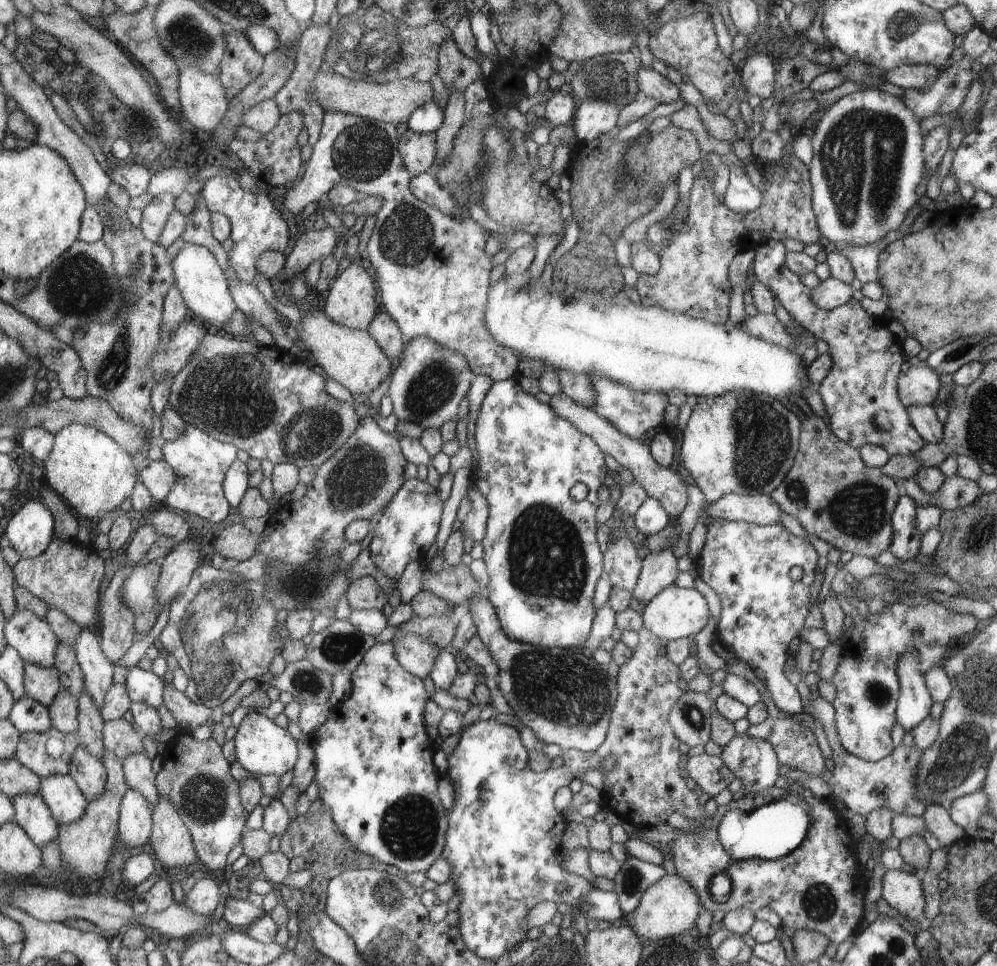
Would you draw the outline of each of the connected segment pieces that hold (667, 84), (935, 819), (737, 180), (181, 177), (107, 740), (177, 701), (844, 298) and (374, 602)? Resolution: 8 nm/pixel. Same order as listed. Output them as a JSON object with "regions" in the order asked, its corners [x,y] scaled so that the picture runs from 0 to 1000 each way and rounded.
{"regions":[[[[642,70],[638,83],[640,83],[642,98],[652,99],[663,108],[671,109],[680,106],[682,101],[687,99],[687,95],[681,93],[678,87],[675,87],[668,79],[664,79],[654,70]]],[[[945,832],[930,833],[925,845],[929,859],[935,861],[946,876],[955,875],[969,865],[968,860],[953,847],[951,836]]],[[[732,173],[732,192],[728,197],[726,211],[739,222],[749,222],[762,215],[764,198],[754,188],[750,180],[746,180],[746,174]]],[[[164,174],[162,178],[152,181],[150,193],[148,193],[148,201],[156,204],[160,201],[171,201],[172,203],[181,202],[183,199],[189,199],[195,205],[202,200],[205,195],[205,186],[193,185],[193,178],[186,174]]],[[[124,743],[105,747],[103,772],[122,789],[128,781],[138,781],[144,776],[142,766],[142,761]]],[[[163,706],[163,730],[173,738],[181,756],[193,758],[199,752],[210,749],[213,734],[192,727],[185,717],[177,714],[173,706]]],[[[836,287],[824,290],[811,302],[814,313],[824,321],[836,321],[856,310],[854,294]]],[[[372,597],[355,600],[347,612],[347,620],[354,631],[383,633],[389,623],[381,605]]]]}

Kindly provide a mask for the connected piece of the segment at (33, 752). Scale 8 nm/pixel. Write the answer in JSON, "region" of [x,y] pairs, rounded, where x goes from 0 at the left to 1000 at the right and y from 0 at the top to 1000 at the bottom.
{"region":[[[50,752],[42,760],[22,758],[14,786],[39,805],[48,805],[50,801],[69,801],[72,781],[80,772],[76,758],[64,760],[58,754]]]}

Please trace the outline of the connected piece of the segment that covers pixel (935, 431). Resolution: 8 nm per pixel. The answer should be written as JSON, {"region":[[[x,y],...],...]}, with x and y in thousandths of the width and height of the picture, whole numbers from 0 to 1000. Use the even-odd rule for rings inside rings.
{"region":[[[911,420],[911,433],[929,460],[941,460],[946,455],[946,438],[941,435],[937,420]]]}

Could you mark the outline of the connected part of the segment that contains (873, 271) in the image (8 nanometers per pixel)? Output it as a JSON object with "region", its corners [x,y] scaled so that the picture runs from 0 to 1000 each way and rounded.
{"region":[[[915,236],[909,238],[909,240],[891,240],[883,251],[879,253],[873,253],[873,255],[866,256],[855,256],[852,254],[843,254],[839,257],[841,261],[848,263],[849,267],[853,269],[855,277],[857,280],[858,289],[865,292],[865,294],[870,294],[871,292],[878,292],[881,289],[881,263],[894,253],[895,248],[900,246],[907,246],[913,241],[917,241]]]}

